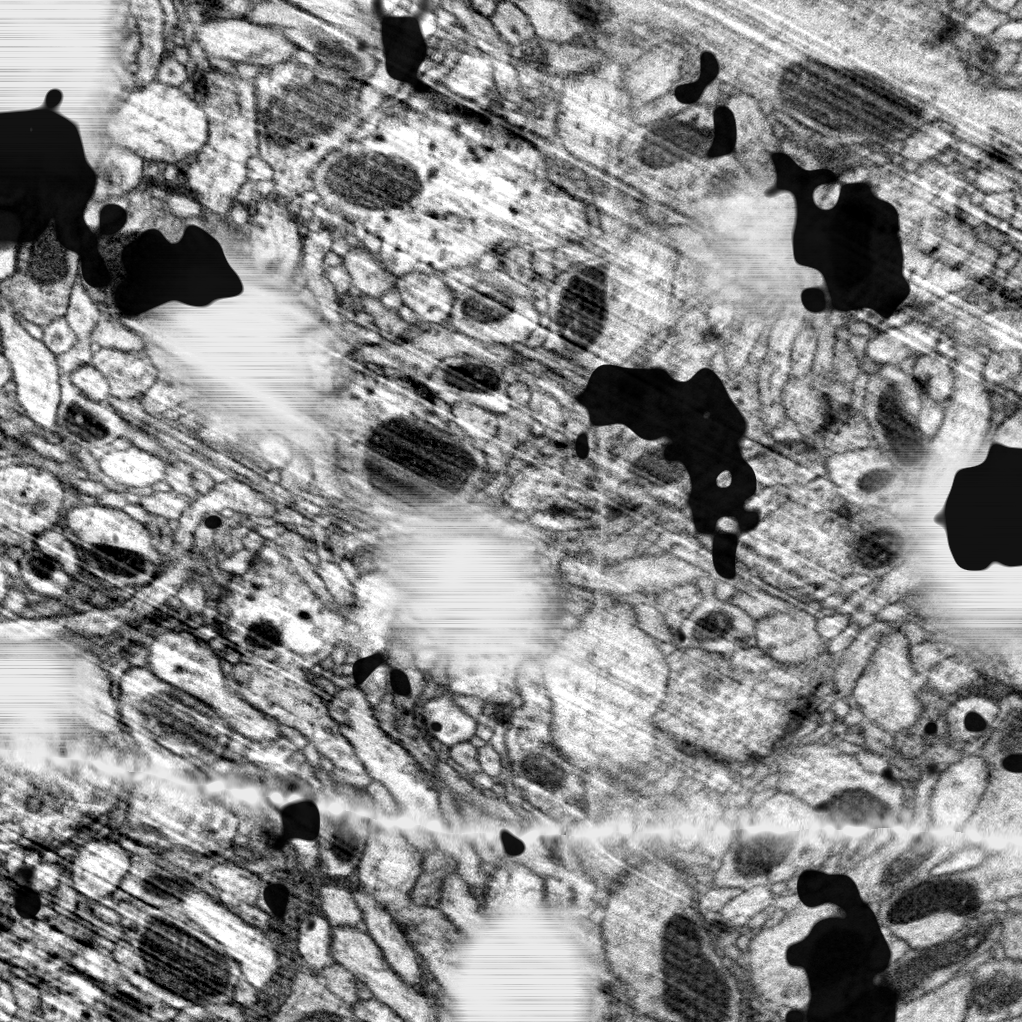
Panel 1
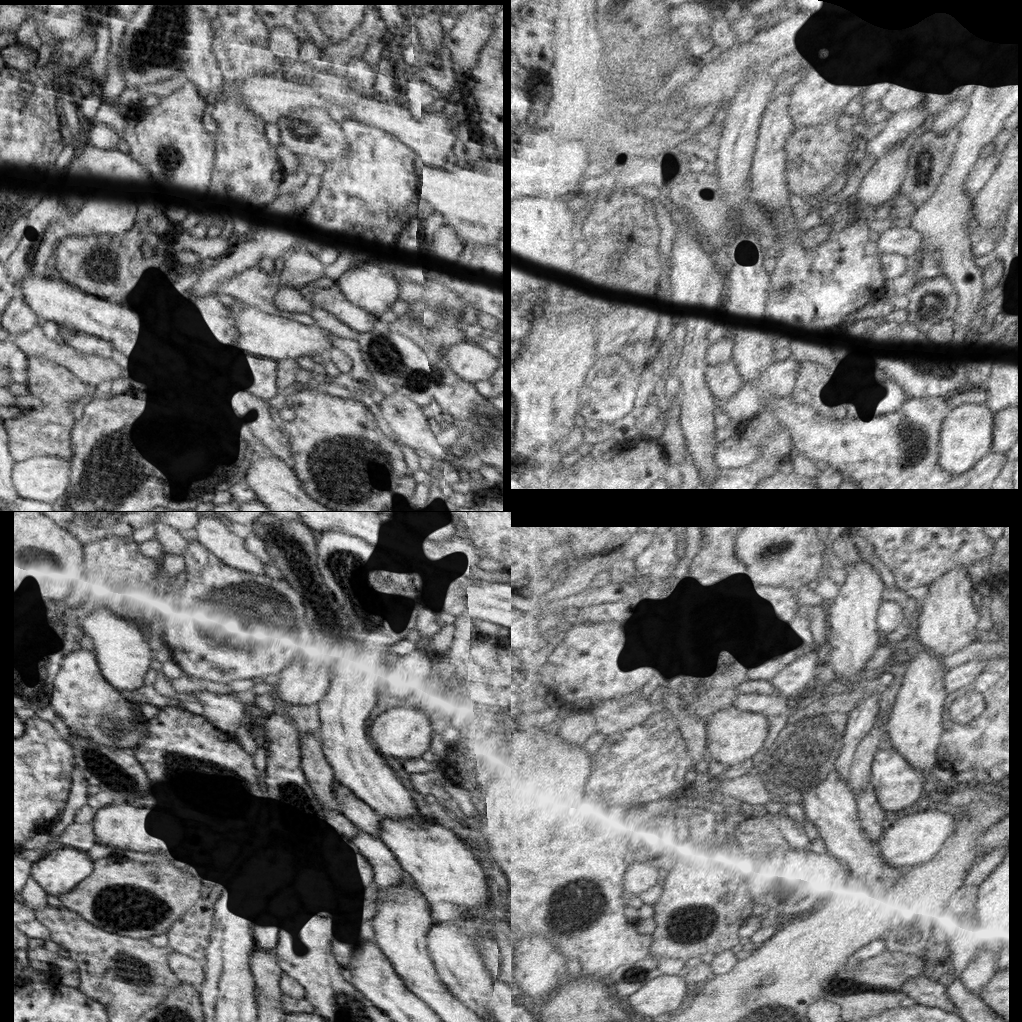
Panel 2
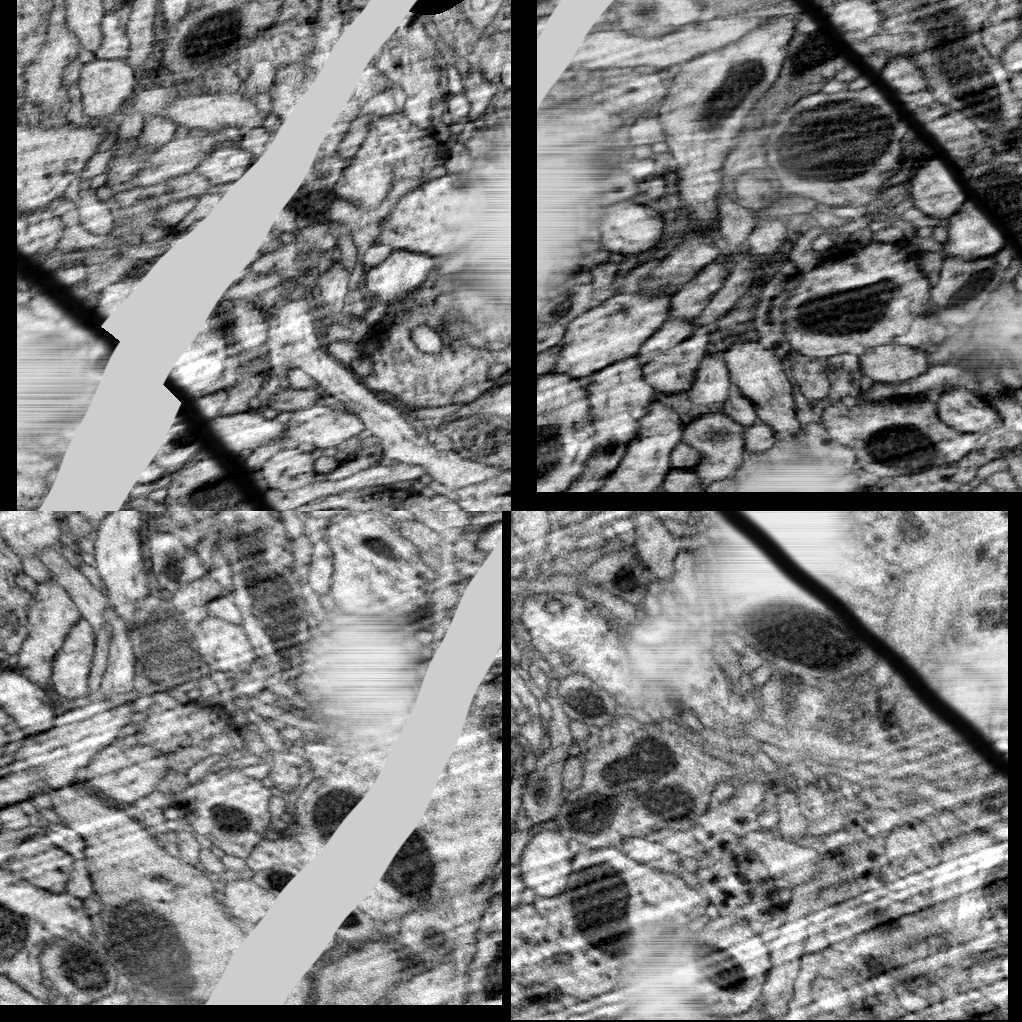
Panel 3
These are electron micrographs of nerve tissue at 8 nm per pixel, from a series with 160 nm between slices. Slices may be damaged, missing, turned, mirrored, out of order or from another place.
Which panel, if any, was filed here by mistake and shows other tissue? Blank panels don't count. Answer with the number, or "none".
none

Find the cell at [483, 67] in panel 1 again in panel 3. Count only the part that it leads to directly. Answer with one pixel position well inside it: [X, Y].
[108, 87]

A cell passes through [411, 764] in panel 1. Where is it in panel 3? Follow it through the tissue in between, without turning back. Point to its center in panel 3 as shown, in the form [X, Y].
[749, 155]

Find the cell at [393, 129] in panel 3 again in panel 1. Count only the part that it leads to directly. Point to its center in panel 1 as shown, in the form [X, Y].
[226, 101]

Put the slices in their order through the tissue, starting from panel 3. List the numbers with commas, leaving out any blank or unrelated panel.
3, 2, 1

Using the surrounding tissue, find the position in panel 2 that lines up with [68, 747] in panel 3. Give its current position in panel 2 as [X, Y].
[877, 871]

